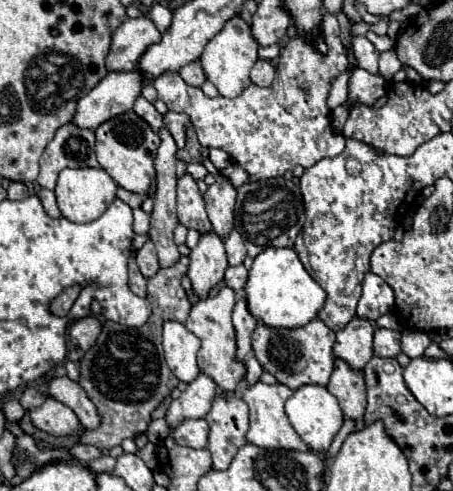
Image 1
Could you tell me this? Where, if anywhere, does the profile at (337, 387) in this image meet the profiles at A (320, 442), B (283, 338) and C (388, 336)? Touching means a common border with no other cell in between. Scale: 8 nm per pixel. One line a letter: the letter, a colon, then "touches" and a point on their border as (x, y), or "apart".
A: touches (336, 400)
B: touches (331, 372)
C: apart

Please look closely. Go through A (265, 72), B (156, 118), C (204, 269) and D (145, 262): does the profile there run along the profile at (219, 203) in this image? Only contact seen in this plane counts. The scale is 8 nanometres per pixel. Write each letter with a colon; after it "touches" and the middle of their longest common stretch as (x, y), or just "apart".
A: apart
B: apart
C: touches (217, 235)
D: apart

